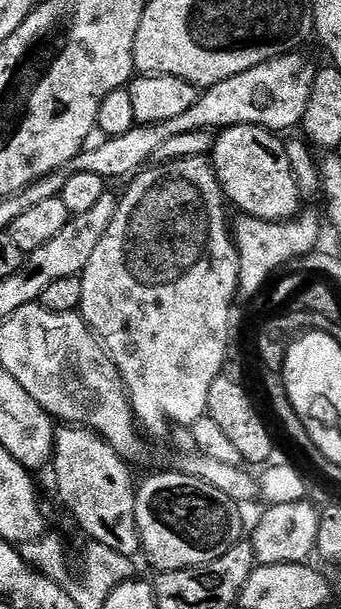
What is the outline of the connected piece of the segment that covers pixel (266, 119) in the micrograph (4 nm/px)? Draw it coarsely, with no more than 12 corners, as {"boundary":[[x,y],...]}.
{"boundary":[[282,53],[204,88],[177,119],[139,123],[72,158],[130,178],[185,131],[303,120],[317,69]]}

